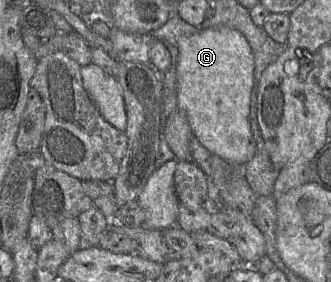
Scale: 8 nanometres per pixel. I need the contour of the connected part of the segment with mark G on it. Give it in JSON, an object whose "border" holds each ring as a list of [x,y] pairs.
{"border":[[[225,26],[199,29],[193,35],[181,38],[177,49],[177,103],[193,135],[211,154],[234,165],[246,165],[256,152],[249,123],[254,56],[246,38],[239,31]]]}

